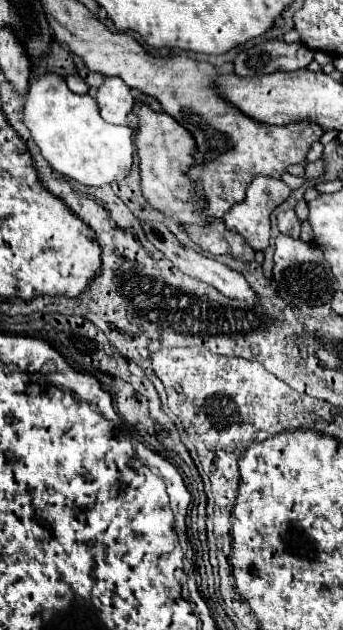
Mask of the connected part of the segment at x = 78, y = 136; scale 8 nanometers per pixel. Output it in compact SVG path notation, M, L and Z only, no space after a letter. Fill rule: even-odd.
M45 74L29 86L23 112L23 124L31 130L43 158L59 174L85 186L103 186L127 178L133 166L133 130L105 122L91 94L77 96L67 88L61 76Z

